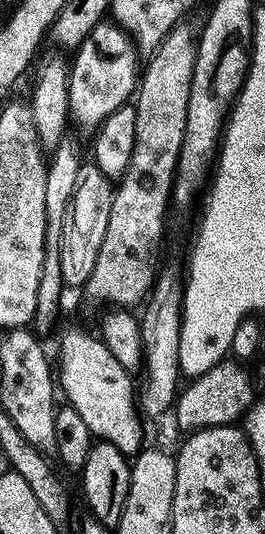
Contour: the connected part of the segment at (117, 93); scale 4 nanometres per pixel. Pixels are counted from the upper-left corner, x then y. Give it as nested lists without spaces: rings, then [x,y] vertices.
[[[104,23],[91,32],[74,57],[75,61],[73,59],[70,66],[70,118],[74,128],[94,135],[109,115],[125,107],[136,96],[141,80],[141,54],[129,33],[114,23]]]

